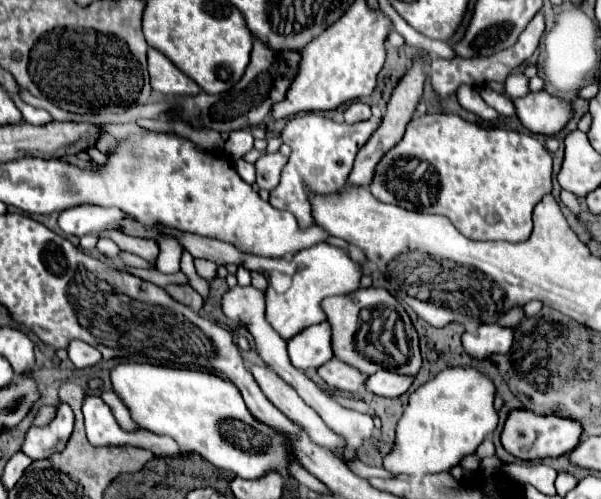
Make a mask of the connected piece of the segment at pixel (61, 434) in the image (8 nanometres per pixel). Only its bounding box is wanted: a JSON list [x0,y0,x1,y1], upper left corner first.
[21,404,73,460]

